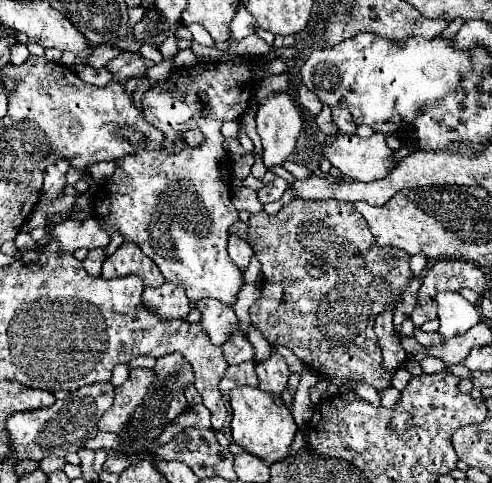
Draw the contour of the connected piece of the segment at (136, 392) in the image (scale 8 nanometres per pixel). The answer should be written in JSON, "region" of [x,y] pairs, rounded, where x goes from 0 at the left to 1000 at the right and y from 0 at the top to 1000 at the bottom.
{"region":[[[287,762],[266,766],[258,791],[234,803],[234,828],[201,870],[201,890],[213,890],[213,894],[254,890],[270,849],[278,845],[278,836],[291,832],[299,803],[307,799],[311,787],[315,787],[311,766],[287,766]]]}

